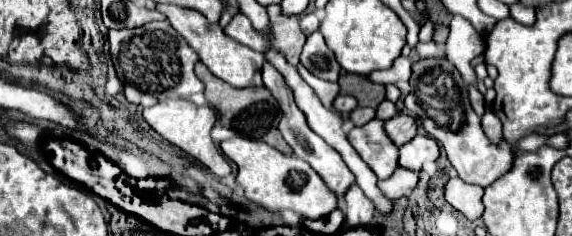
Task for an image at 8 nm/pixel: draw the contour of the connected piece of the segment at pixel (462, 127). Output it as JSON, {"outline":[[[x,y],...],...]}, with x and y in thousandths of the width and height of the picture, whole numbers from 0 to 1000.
{"outline":[[[733,254],[722,271],[719,314],[719,398],[708,415],[708,458],[715,483],[729,483],[740,551],[750,585],[757,585],[778,644],[802,754],[816,780],[834,780],[841,797],[858,788],[858,771],[872,763],[897,703],[904,644],[935,644],[942,619],[956,610],[956,585],[942,568],[925,568],[904,593],[904,610],[890,610],[879,593],[879,619],[865,619],[841,542],[841,500],[820,449],[813,356],[795,297],[792,271],[778,254]]]}

